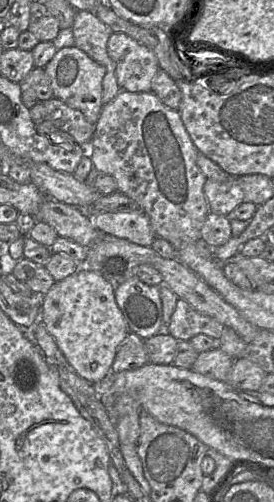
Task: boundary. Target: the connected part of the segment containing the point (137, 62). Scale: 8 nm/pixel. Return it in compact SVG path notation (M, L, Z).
M113 32L107 42L107 52L115 64L120 91L151 92L159 64L150 49L124 33Z

